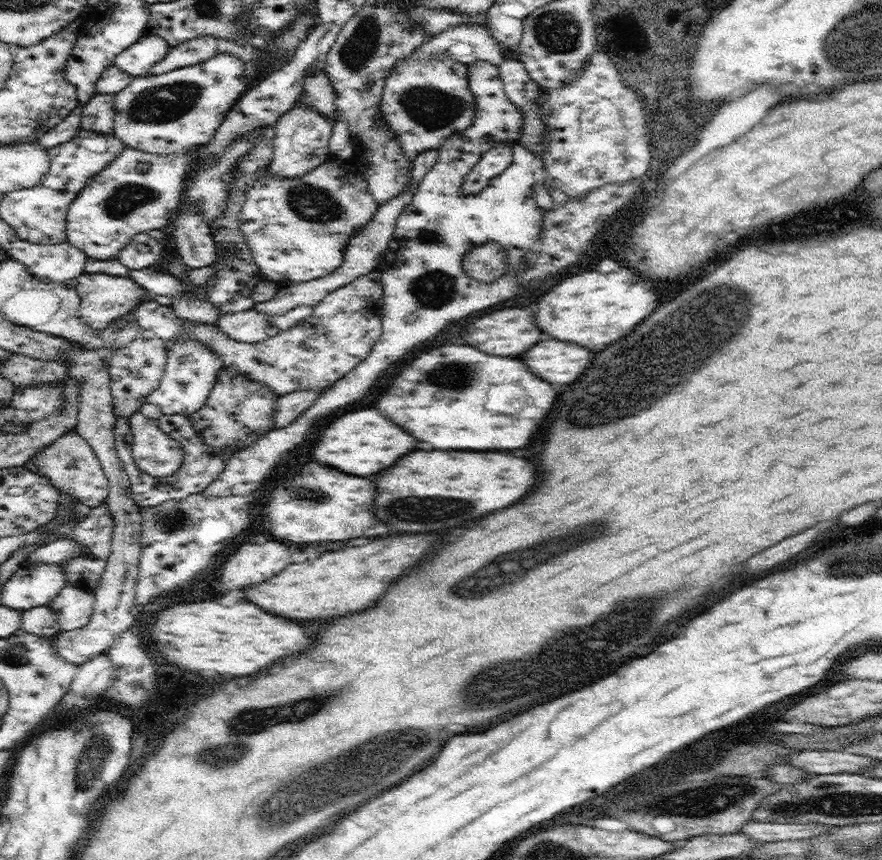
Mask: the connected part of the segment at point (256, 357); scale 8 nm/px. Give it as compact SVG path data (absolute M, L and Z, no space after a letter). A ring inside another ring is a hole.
M377 270L355 278L353 282L349 282L347 286L341 286L337 290L333 290L331 294L327 294L319 304L313 306L313 314L307 316L299 326L279 332L273 338L267 338L263 342L255 342L255 344L245 344L245 342L237 342L227 338L217 324L199 324L199 322L189 322L185 318L179 318L177 314L173 314L171 306L161 306L159 302L147 302L137 310L137 322L145 328L151 330L153 334L157 334L163 342L169 342L173 338L181 338L181 336L189 336L187 340L197 340L197 342L207 342L207 346L221 358L223 368L235 368L241 374L245 374L247 378L251 378L253 382L261 382L265 384L277 398L287 396L287 394L295 394L297 390L325 390L329 386L333 386L339 378L343 378L345 374L349 374L361 360L365 360L369 356L369 352L373 350L375 342L381 338L381 306L383 306L383 286L381 286L381 274Z

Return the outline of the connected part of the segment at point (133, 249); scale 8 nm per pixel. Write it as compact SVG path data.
M139 234L135 242L131 242L131 246L121 252L119 260L131 270L147 270L155 268L163 254L165 248L151 234Z

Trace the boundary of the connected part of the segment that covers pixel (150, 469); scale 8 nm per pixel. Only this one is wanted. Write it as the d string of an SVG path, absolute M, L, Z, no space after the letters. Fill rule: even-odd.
M137 412L129 418L133 434L133 458L137 468L151 474L153 478L171 478L183 464L183 446L171 440L167 432L161 430L159 422L147 418L147 414Z

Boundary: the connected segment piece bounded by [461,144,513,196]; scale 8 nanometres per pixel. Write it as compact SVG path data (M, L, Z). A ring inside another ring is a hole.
M499 144L491 150L487 150L479 160L477 164L469 170L469 174L465 176L463 180L463 186L461 186L461 192L465 196L475 196L479 194L481 190L485 190L491 182L491 178L497 178L499 174L503 174L505 168L509 168L509 164L513 162L513 152L511 152L511 146L505 146L505 144Z

